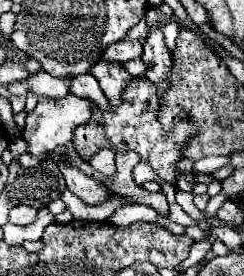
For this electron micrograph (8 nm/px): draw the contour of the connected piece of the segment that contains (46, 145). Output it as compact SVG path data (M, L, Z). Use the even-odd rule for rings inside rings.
M66 95L62 101L46 101L46 97L38 99L38 105L34 111L28 113L26 125L22 131L22 139L28 143L28 153L38 159L38 163L46 163L50 159L50 153L60 147L72 143L72 131L78 125L84 125L90 119L90 105L92 101L86 97L76 97L76 95Z

